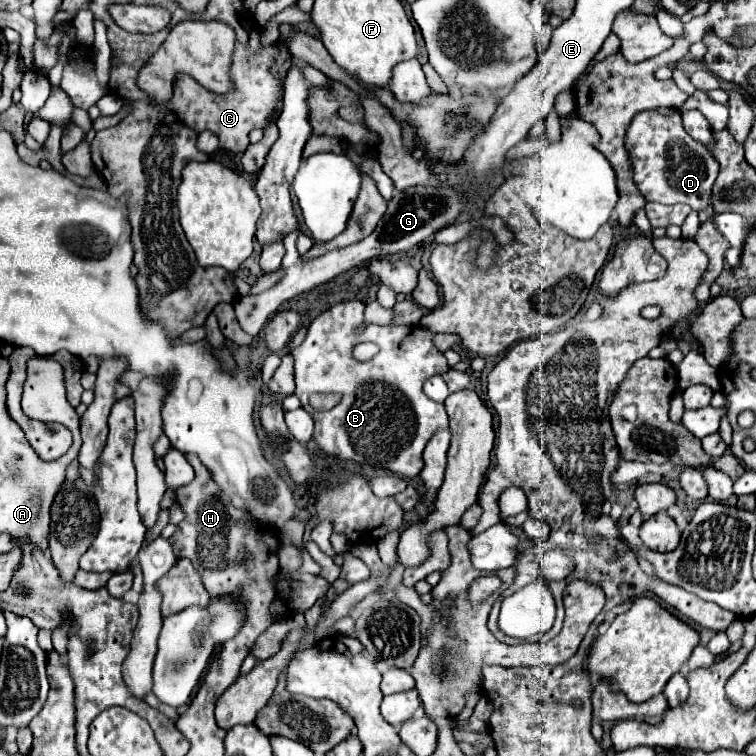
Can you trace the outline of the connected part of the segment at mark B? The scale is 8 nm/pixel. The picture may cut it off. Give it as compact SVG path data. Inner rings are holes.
M345 300L329 310L321 312L311 324L307 338L299 348L295 348L291 354L295 358L295 382L297 390L295 396L301 400L301 406L313 416L315 420L315 434L313 440L317 442L317 448L327 454L341 460L353 460L359 464L369 464L375 468L389 470L401 478L415 478L423 470L423 448L431 440L431 436L443 428L449 426L449 418L445 412L445 406L439 402L433 402L423 392L423 382L435 374L445 374L449 370L445 356L433 346L433 334L431 330L425 330L421 326L379 326L379 324L365 324L365 332L357 336L353 330L363 324L363 308L365 304L361 300ZM359 342L375 342L379 344L379 354L373 356L367 362L359 362L351 356L353 348ZM319 392L337 392L343 394L341 402L327 410L319 412L313 410L309 404L309 394Z

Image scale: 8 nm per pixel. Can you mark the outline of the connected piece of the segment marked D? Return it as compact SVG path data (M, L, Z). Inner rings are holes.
M655 108L635 114L625 134L625 148L633 166L635 186L647 202L689 204L693 210L709 204L711 188L719 174L719 162L701 142L685 132L679 110Z

